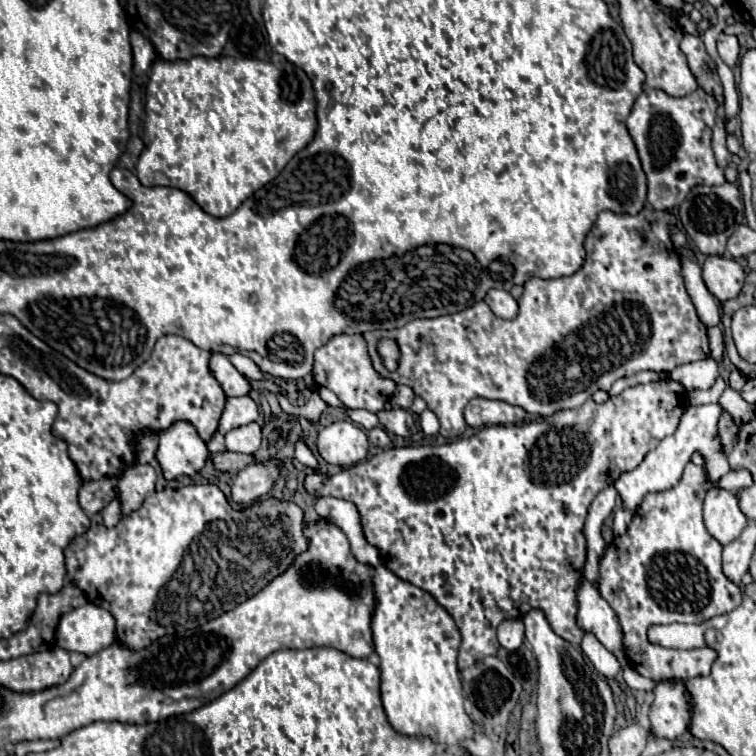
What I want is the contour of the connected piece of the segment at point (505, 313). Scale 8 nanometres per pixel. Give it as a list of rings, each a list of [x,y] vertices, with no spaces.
[[[491,289],[485,297],[485,303],[491,307],[491,311],[501,319],[515,319],[519,313],[517,301],[511,297],[511,293],[501,289]]]

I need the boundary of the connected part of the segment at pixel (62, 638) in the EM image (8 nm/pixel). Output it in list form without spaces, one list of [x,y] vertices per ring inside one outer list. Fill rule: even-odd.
[[[93,603],[81,605],[63,619],[57,627],[57,645],[83,655],[99,653],[115,641],[115,617]]]

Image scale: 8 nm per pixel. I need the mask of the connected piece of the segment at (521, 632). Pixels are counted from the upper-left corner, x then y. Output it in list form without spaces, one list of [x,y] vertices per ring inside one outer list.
[[[505,619],[499,627],[497,627],[497,639],[501,643],[501,647],[515,651],[521,647],[525,637],[525,629],[523,629],[523,621],[521,619]]]

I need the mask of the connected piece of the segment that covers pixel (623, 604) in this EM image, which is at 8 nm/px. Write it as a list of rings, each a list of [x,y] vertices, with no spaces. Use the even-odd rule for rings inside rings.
[[[685,465],[685,473],[675,485],[675,489],[663,491],[663,493],[651,493],[645,497],[641,507],[637,509],[633,523],[629,525],[627,533],[621,537],[615,537],[609,545],[609,549],[603,555],[601,567],[599,567],[599,593],[607,603],[615,609],[615,613],[621,619],[621,627],[625,631],[625,649],[627,657],[633,669],[637,669],[643,677],[649,677],[653,681],[663,679],[693,679],[697,675],[709,675],[715,651],[709,647],[703,649],[663,649],[647,639],[647,629],[657,623],[701,623],[701,609],[705,609],[711,603],[713,593],[741,593],[739,585],[731,583],[727,575],[723,575],[721,567],[721,543],[709,535],[703,523],[703,499],[709,489],[709,479],[703,465]]]

